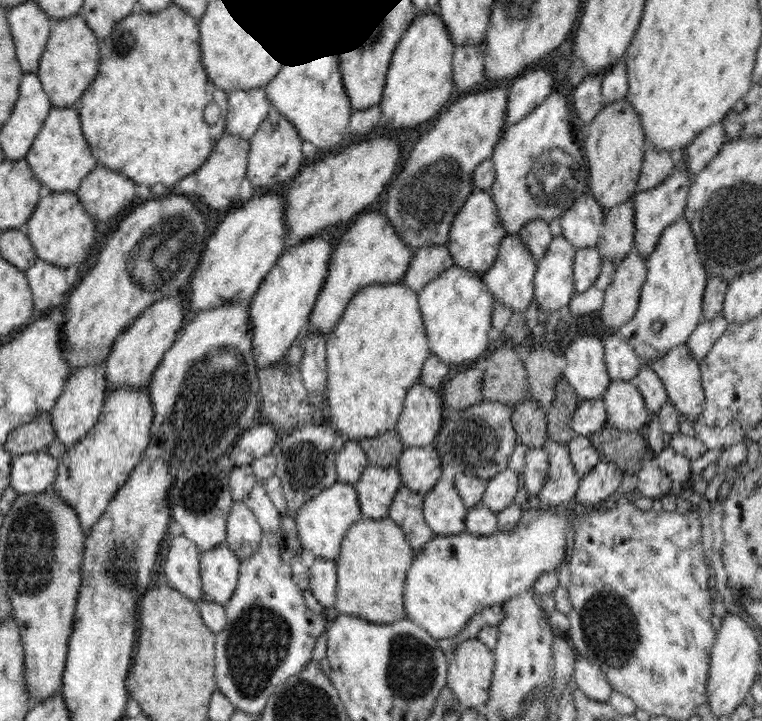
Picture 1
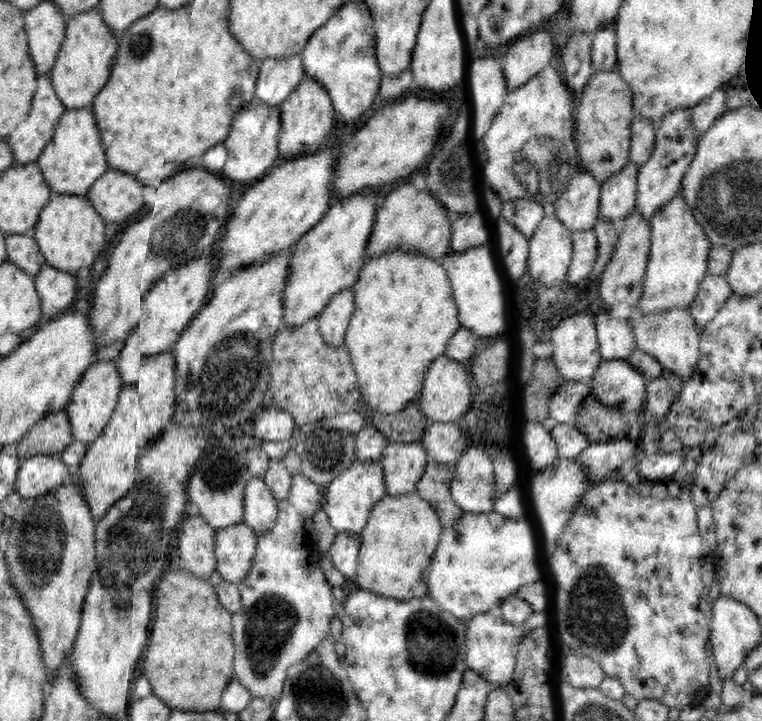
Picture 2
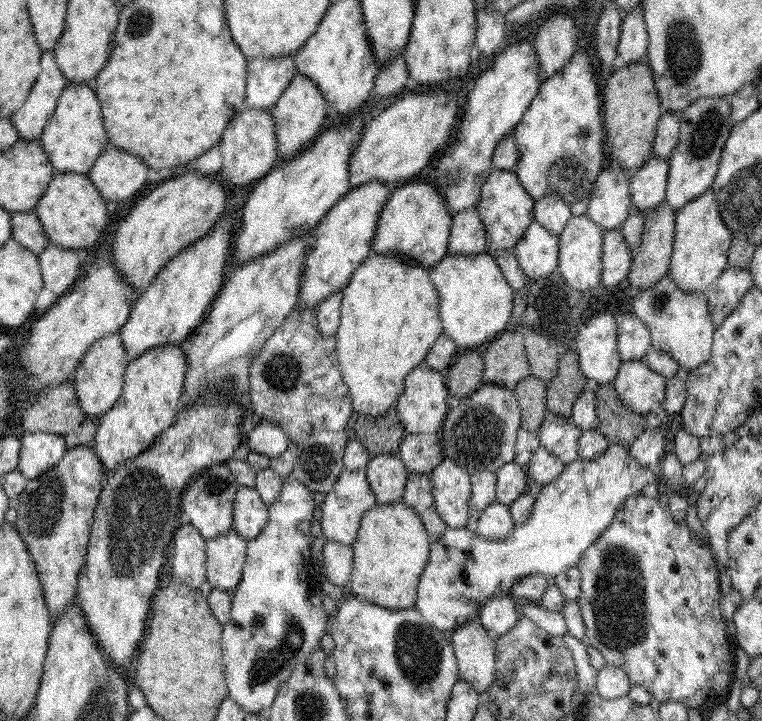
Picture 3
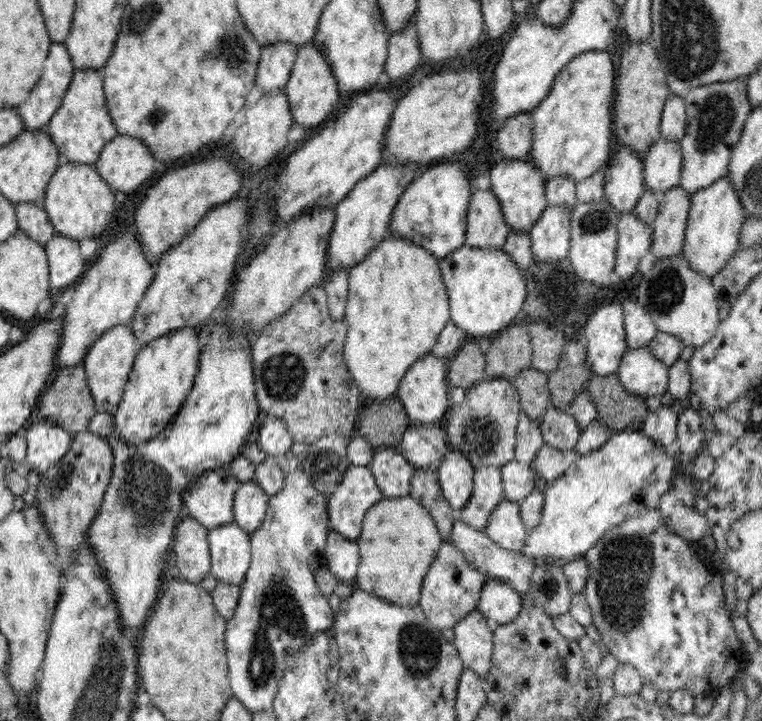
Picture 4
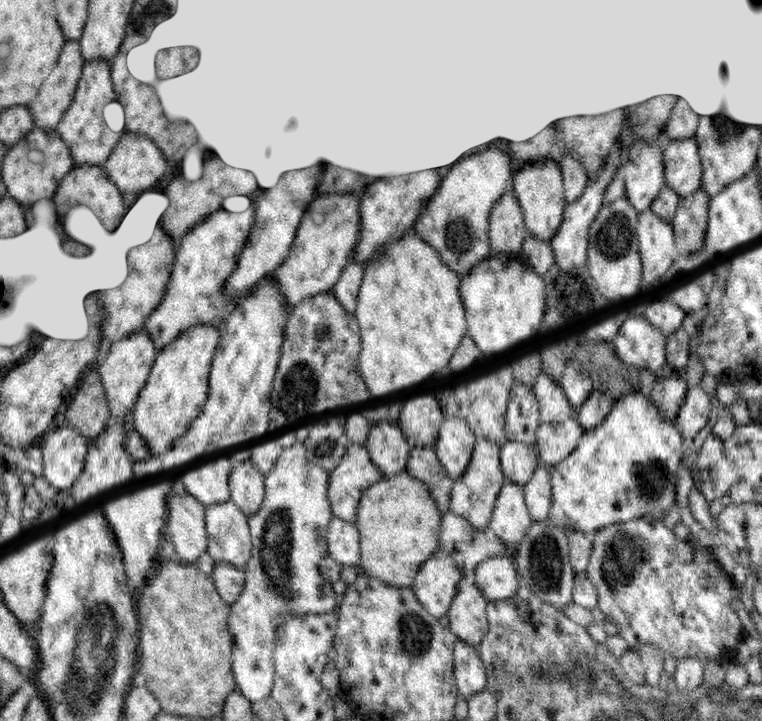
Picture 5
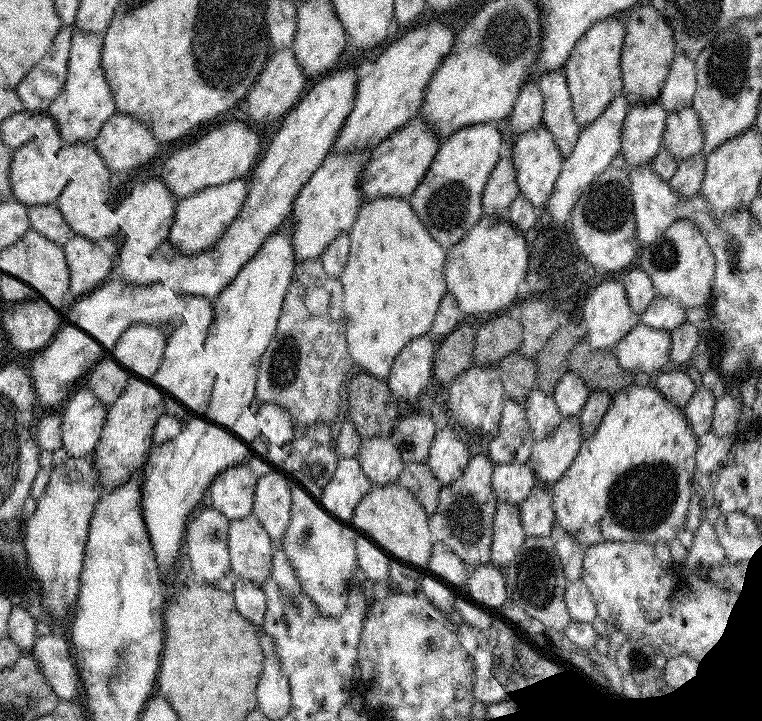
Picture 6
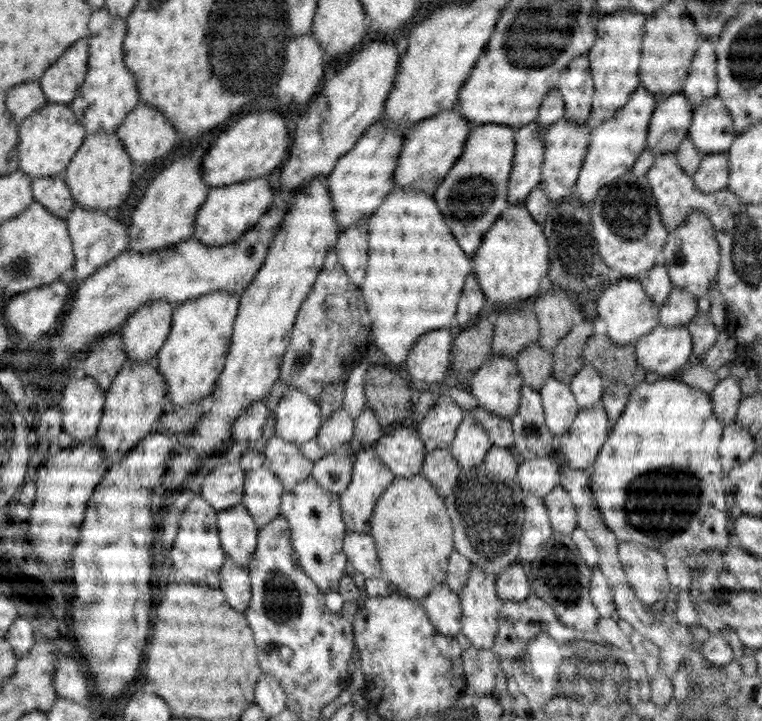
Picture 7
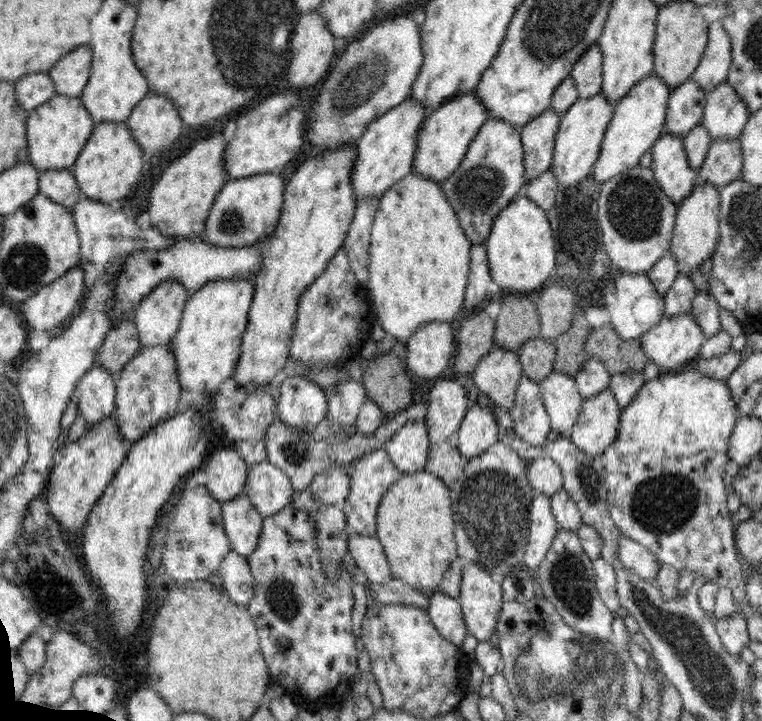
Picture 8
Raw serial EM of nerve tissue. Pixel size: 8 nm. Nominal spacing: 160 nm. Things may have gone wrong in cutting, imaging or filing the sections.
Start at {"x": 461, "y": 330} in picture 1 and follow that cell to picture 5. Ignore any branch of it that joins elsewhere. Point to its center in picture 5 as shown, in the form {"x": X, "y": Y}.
{"x": 504, "y": 303}

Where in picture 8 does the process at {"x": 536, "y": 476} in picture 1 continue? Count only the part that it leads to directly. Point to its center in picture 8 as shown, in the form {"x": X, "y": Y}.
{"x": 598, "y": 425}

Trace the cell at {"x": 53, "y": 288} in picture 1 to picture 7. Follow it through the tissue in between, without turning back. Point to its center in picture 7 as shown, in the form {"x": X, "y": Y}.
{"x": 96, "y": 239}

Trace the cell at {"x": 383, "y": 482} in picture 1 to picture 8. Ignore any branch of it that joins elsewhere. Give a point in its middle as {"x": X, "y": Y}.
{"x": 409, "y": 448}

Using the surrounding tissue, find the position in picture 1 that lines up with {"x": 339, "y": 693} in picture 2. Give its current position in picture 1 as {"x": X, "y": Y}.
{"x": 327, "y": 708}

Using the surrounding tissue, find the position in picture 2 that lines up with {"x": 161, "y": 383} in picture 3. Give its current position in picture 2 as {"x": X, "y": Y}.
{"x": 170, "y": 368}

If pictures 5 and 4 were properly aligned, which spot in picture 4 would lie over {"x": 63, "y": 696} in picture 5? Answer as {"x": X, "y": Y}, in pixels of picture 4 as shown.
{"x": 70, "y": 713}

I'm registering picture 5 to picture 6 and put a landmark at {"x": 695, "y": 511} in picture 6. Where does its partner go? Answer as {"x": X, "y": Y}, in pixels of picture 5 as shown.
{"x": 705, "y": 502}

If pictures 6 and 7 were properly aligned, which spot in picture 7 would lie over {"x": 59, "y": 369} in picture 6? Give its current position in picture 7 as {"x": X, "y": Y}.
{"x": 44, "y": 367}

